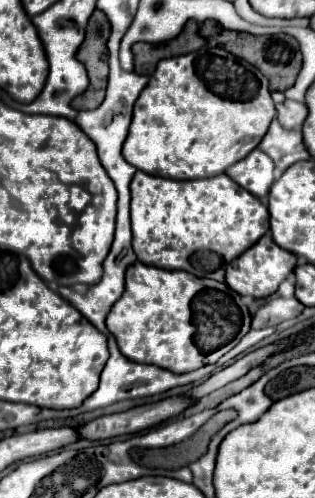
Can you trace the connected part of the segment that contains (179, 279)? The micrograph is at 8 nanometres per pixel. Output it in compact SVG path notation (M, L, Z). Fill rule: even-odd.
M140 261L130 265L126 269L126 289L106 317L106 327L116 337L122 355L136 363L150 363L174 373L190 373L208 363L216 363L224 355L222 349L204 355L192 341L196 329L192 325L190 301L200 289L200 279L186 271L148 267Z

